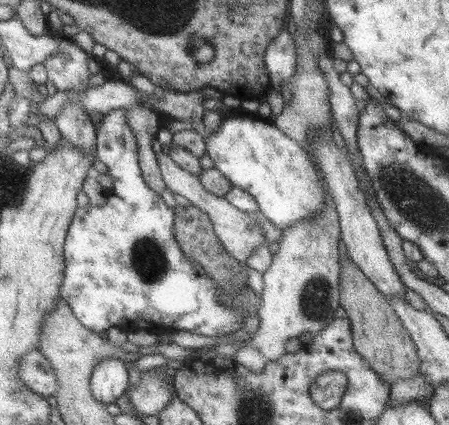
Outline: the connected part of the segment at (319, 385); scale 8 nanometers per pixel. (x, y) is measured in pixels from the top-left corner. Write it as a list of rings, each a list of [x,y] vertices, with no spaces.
[[[327,370],[313,381],[309,394],[319,408],[333,409],[341,406],[347,386],[349,383],[345,373],[341,373],[341,370]]]

